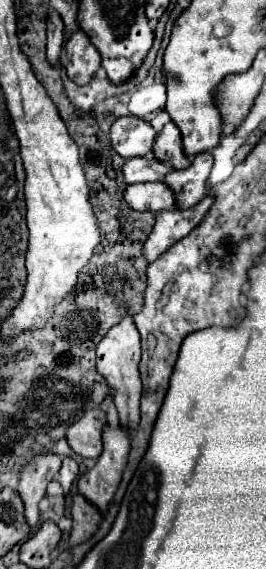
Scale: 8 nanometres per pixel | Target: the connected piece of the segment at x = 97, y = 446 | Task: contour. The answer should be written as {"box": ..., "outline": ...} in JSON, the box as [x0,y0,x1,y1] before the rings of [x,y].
{"box":[67,409,107,459],"outline":[[[89,409],[83,413],[79,421],[67,427],[67,443],[79,457],[91,457],[97,459],[97,453],[101,453],[101,429],[105,425],[107,417],[101,409]]]}

